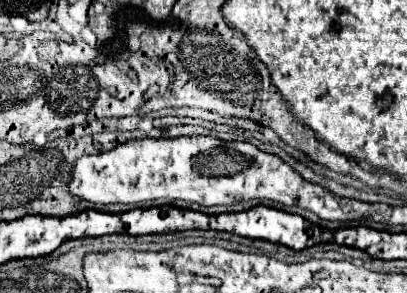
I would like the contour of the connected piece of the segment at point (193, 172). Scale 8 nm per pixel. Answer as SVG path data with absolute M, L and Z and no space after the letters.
M180 136L180 138L146 138L146 140L130 140L110 152L96 156L82 156L72 168L70 192L82 200L110 204L110 202L144 202L154 198L166 200L188 200L200 206L214 204L238 204L252 199L272 200L284 206L300 206L304 210L314 212L326 220L348 220L348 214L342 210L348 206L348 198L340 198L328 192L328 206L324 202L326 190L320 184L312 184L304 180L292 166L282 162L274 154L266 154L258 150L250 142L224 142L210 136Z

